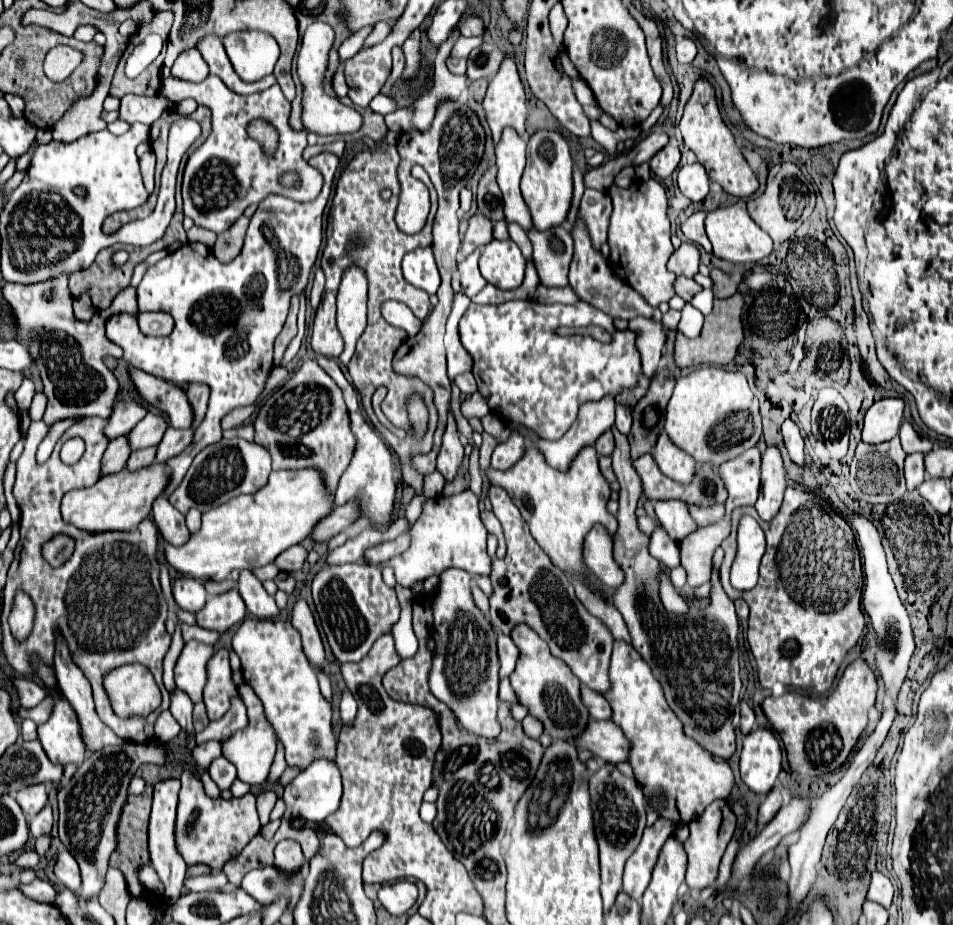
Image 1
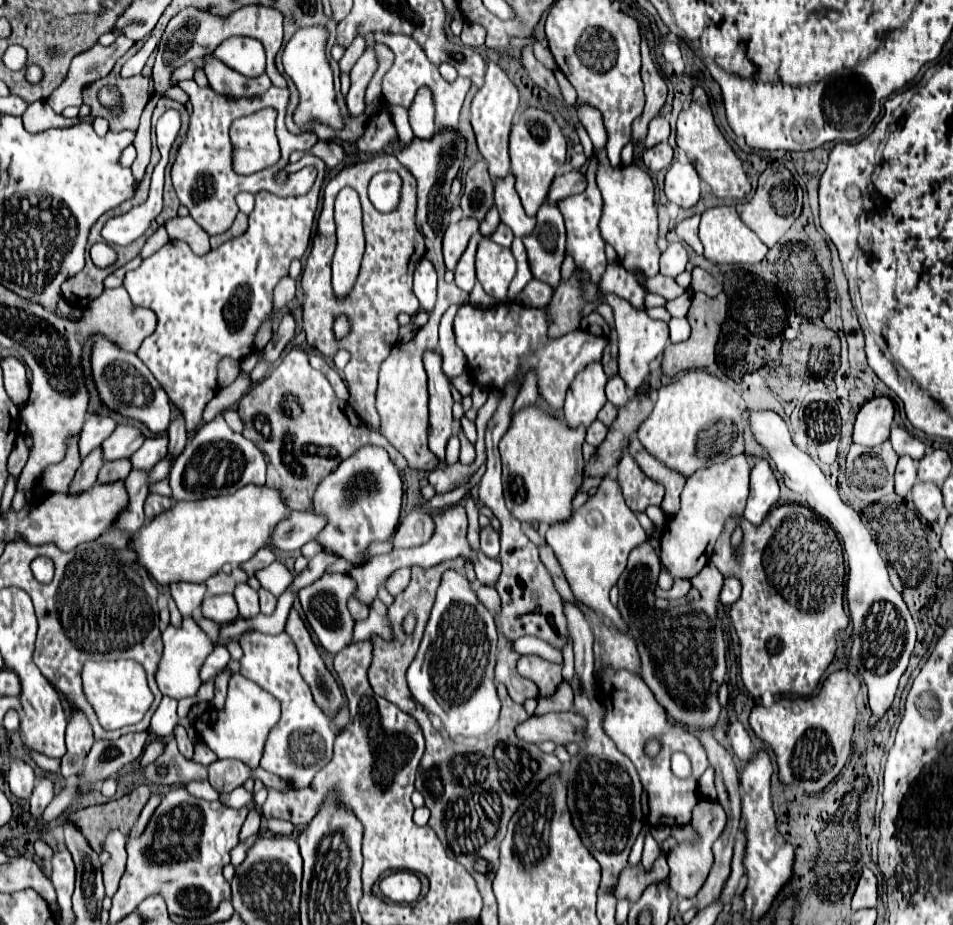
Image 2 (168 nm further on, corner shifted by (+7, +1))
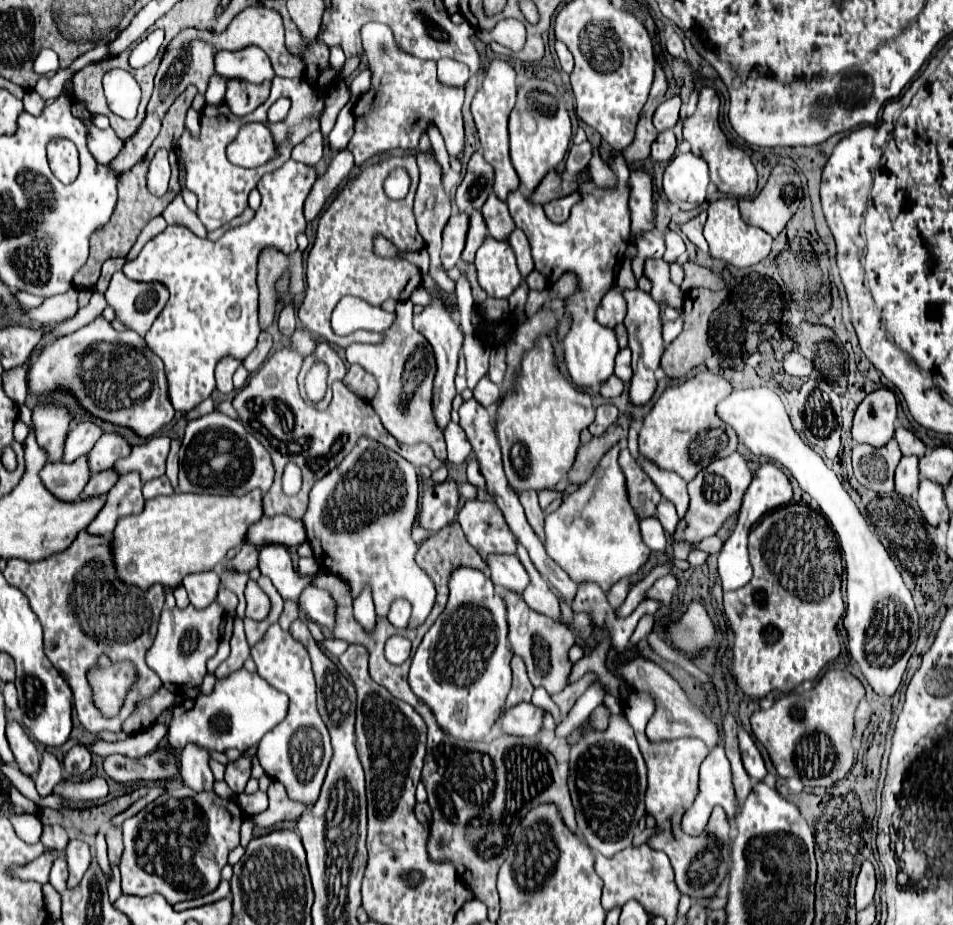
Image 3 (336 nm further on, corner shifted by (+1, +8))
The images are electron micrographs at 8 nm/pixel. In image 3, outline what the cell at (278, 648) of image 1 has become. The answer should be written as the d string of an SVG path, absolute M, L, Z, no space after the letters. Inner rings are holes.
M272 624L260 642L252 646L252 658L256 662L258 674L272 688L288 694L290 698L288 716L258 744L258 762L270 778L286 786L292 800L300 800L312 806L318 800L332 758L332 744L328 728L316 710L316 684L308 652L296 638L292 638L290 632L282 630L278 624Z

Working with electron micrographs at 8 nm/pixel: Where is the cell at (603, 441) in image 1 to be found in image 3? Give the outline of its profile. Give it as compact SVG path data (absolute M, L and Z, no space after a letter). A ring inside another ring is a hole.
M602 404L596 408L596 420L590 424L592 436L602 436L618 418L618 408L614 404Z

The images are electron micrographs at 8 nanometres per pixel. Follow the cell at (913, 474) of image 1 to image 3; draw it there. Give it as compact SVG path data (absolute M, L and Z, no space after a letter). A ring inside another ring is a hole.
M902 456L896 468L896 492L902 496L912 496L918 490L918 458L916 456Z

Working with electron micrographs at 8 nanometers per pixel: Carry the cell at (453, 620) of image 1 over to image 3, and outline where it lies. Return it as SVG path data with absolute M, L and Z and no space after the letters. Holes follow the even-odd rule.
M456 568L448 580L450 596L444 612L426 632L420 642L412 664L410 664L410 688L412 692L424 700L434 712L440 728L448 730L454 738L462 740L480 740L490 728L498 722L504 710L506 696L510 692L512 672L510 672L510 644L508 644L508 626L506 626L506 604L492 580L474 568Z

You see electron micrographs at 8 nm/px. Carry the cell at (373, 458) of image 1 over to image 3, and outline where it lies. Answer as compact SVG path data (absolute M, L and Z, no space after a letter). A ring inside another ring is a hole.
M362 436L354 450L314 484L302 520L308 534L314 534L312 540L320 540L312 544L316 562L330 574L342 576L350 584L354 598L370 584L378 616L388 614L392 600L406 598L420 626L434 606L436 590L426 572L414 562L418 544L410 538L410 530L416 522L416 512L416 468L380 442Z

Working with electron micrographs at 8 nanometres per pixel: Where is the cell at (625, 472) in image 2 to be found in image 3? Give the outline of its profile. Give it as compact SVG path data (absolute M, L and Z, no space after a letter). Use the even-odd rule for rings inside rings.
M624 448L620 452L620 468L626 476L626 488L628 488L628 496L632 506L636 508L636 514L640 518L652 516L656 512L656 506L660 502L660 492L654 486L654 482L646 476L646 472L642 468L638 468L638 462L630 456L628 448Z

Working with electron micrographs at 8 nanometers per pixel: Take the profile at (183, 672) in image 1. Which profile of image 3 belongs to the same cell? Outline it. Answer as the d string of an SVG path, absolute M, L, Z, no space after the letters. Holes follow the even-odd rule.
M212 602L208 608L198 610L194 606L188 606L184 610L180 608L164 608L158 634L154 638L154 644L150 652L146 654L146 664L160 676L164 688L168 684L174 684L180 692L186 692L190 688L198 688L206 676L206 662L210 656L218 650L218 626L224 612L218 606L218 602Z

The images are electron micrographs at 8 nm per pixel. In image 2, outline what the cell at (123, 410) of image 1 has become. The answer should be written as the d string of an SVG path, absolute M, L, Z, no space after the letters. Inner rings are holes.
M88 415L84 421L84 427L80 431L78 439L78 451L80 457L86 457L92 449L100 447L100 443L116 429L116 421L112 417L98 417L98 415Z

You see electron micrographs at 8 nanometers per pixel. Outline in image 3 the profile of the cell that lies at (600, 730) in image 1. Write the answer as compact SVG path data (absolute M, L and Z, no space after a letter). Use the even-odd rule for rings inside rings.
M516 704L510 710L504 710L500 722L504 734L512 736L538 736L542 730L546 710L536 708L534 704Z

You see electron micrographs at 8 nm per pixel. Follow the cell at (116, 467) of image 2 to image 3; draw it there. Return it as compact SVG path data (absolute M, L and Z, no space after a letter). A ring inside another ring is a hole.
M114 468L110 470L104 470L104 472L98 472L98 474L92 474L90 482L86 484L84 492L82 492L82 498L86 496L98 496L98 494L106 494L118 480L118 472Z

